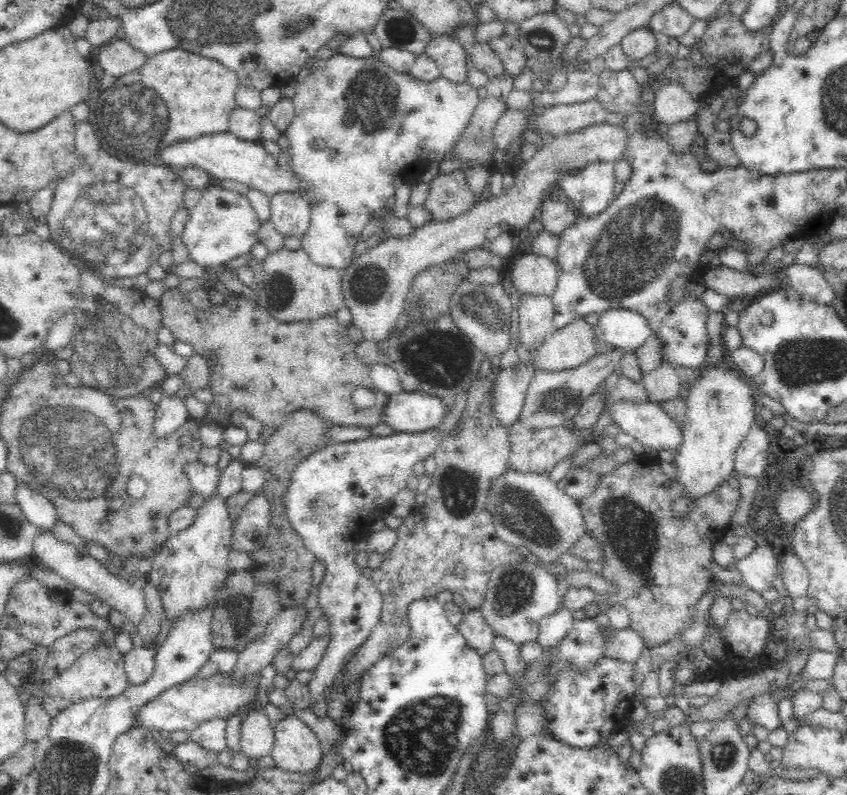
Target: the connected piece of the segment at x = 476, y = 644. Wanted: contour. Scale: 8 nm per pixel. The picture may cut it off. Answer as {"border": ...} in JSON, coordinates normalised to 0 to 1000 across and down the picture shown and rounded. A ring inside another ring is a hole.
{"border":[[[550,766],[548,780],[541,795],[550,803],[554,813],[564,818],[568,825],[579,820],[583,814],[584,794],[579,789],[579,785],[574,784],[569,769],[564,766]]]}

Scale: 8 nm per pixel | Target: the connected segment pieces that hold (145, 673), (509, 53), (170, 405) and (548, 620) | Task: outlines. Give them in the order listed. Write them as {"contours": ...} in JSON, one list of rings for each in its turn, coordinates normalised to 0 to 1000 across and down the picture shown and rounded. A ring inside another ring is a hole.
{"contours":[[[[168,813],[157,814],[145,825],[150,863],[165,863],[181,850],[184,821]]],[[[595,43],[595,45],[581,48],[576,57],[591,77],[596,93],[607,98],[621,88],[623,79],[621,64],[607,47]]],[[[208,498],[194,499],[185,511],[178,547],[184,553],[191,553],[205,546],[210,538],[224,527],[220,516],[220,506]]],[[[668,762],[660,764],[659,767],[645,775],[638,785],[638,796],[634,803],[635,810],[646,813],[656,813],[668,795],[677,790],[679,769]]]]}

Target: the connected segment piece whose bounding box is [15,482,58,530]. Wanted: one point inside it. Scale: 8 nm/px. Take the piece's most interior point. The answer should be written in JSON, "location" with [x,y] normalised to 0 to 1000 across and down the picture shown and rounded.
{"location":[45,640]}

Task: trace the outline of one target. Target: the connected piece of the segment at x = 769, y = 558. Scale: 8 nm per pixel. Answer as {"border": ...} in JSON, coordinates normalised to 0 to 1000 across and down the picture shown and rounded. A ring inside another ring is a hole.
{"border":[[[904,681],[870,708],[870,717],[877,725],[878,735],[888,745],[901,748],[913,740],[916,723],[921,722],[919,702]]]}

